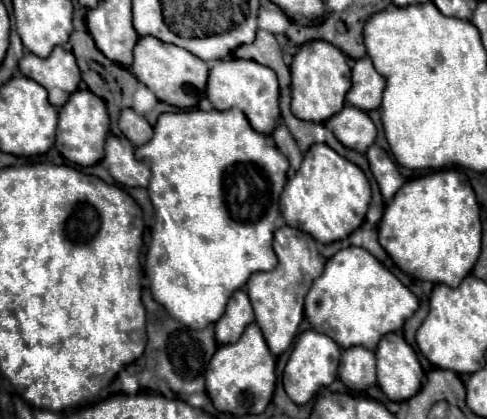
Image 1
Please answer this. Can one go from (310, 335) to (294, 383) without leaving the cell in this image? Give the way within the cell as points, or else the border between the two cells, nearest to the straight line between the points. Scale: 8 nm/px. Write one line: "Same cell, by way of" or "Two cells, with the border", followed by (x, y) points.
Same cell, by way of (293, 374)

